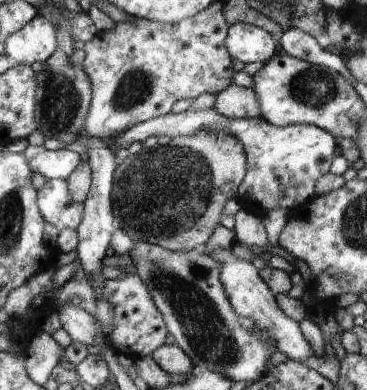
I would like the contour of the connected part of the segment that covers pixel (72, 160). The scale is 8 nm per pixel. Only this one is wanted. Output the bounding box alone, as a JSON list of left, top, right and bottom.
[23,145,82,181]

